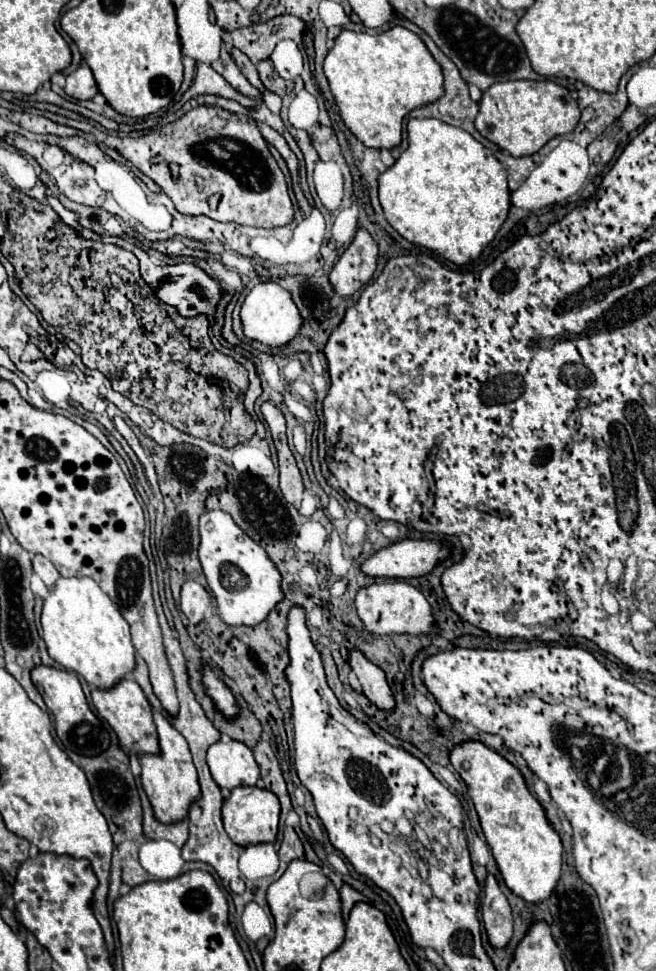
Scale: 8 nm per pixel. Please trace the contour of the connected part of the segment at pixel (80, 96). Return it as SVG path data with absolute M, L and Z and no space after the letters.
M80 64L72 74L66 76L64 92L76 100L92 100L98 94L92 70L86 64Z

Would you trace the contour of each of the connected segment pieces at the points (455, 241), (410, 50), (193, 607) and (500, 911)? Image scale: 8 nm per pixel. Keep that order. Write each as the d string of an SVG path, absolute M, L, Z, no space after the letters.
M438 118L408 120L408 148L400 158L378 178L378 194L388 224L406 240L424 246L446 260L462 266L480 256L484 246L496 236L510 208L510 188L506 170L496 156L474 140L466 130L456 130Z
M392 26L378 34L342 30L324 60L324 74L340 108L340 118L368 148L396 148L402 140L404 116L444 94L440 66L424 42L404 26Z
M188 580L182 584L182 598L180 598L180 610L186 614L190 622L202 622L204 610L210 604L210 596L204 590L202 584Z
M488 874L484 900L482 900L482 920L492 948L502 950L512 940L512 912L506 896L502 894L496 878Z

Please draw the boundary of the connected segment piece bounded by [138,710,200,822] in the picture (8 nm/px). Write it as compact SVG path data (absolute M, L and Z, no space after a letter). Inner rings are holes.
M154 710L154 724L158 728L158 754L138 756L138 762L142 766L140 778L152 802L152 808L156 810L156 818L160 818L160 822L168 822L168 818L184 818L184 814L188 812L188 802L200 798L200 784L184 736L158 710Z

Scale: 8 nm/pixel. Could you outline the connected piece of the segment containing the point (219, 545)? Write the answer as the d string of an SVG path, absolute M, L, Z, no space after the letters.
M208 510L200 516L200 564L210 590L216 596L220 618L230 626L256 626L284 598L280 588L280 572L270 562L262 546L248 538L230 514Z

